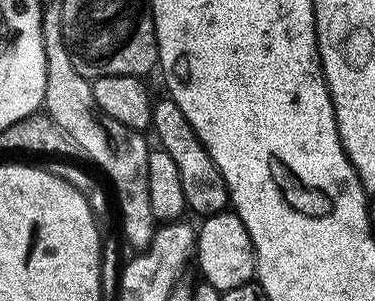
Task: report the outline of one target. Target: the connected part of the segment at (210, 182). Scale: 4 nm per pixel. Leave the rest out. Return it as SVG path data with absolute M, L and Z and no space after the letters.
M169 96L163 98L163 102L161 99L154 107L152 130L153 133L158 133L157 145L164 148L168 152L168 156L172 156L172 160L176 160L176 168L180 168L180 185L184 187L187 211L191 215L199 214L199 219L202 220L227 213L230 206L230 193L220 168L216 168L208 148L204 148L204 144L192 128L192 124L188 124L188 116L184 116L184 112L180 112L180 108L174 103L173 98Z

